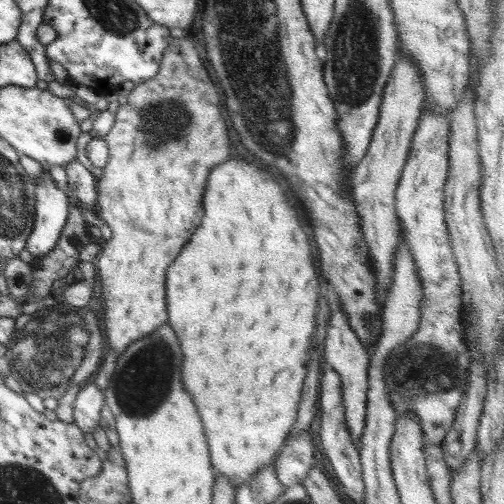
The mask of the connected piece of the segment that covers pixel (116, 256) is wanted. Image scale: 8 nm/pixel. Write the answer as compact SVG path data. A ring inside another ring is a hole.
M171 38L156 75L135 83L134 89L126 95L126 104L120 105L115 114L115 124L103 137L109 159L103 169L104 176L97 180L94 215L95 219L101 219L110 226L113 235L105 241L103 252L96 258L95 264L104 305L102 319L106 329L106 349L113 349L118 356L130 343L150 336L166 322L166 270L180 254L192 232L200 226L203 214L200 194L204 194L210 170L216 164L222 164L230 154L228 126L220 112L222 98L212 84L192 38L180 38L180 42L178 38Z

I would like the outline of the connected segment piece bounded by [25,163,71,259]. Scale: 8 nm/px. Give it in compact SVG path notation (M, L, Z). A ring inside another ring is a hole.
M43 165L39 181L35 184L36 218L33 231L27 239L25 248L35 259L44 258L50 250L56 247L56 242L66 224L70 198L50 177L50 166Z

